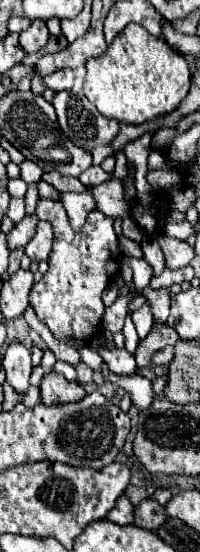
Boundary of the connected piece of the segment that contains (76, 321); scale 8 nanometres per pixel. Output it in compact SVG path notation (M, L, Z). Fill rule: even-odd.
M38 200L36 214L40 220L46 220L54 228L54 246L48 258L48 272L44 278L32 286L30 304L42 324L50 328L56 340L60 342L78 342L84 344L90 336L100 330L100 320L104 316L102 292L110 284L110 278L116 276L116 270L110 270L110 264L122 264L122 252L118 248L118 236L114 232L114 220L100 210L88 214L82 230L72 230L70 218L62 202Z

